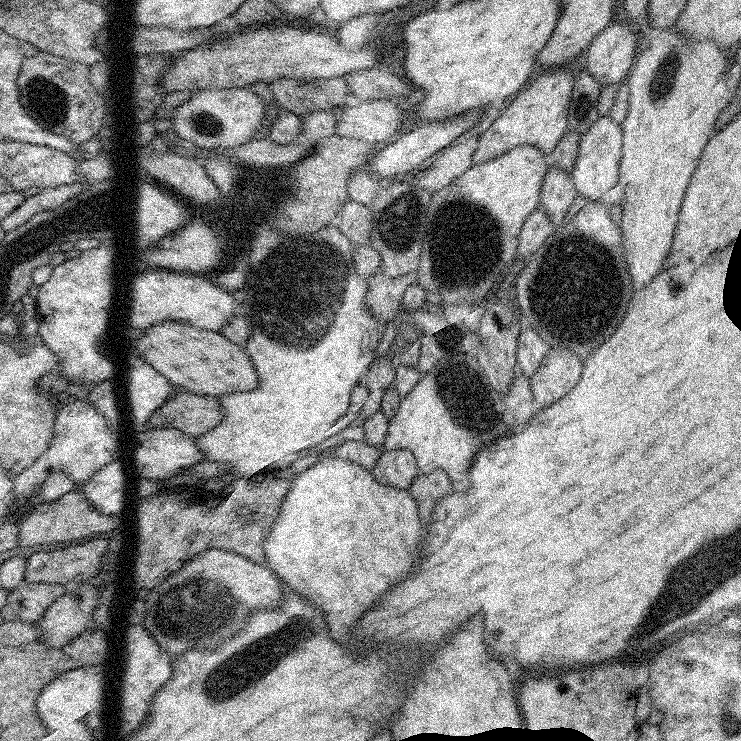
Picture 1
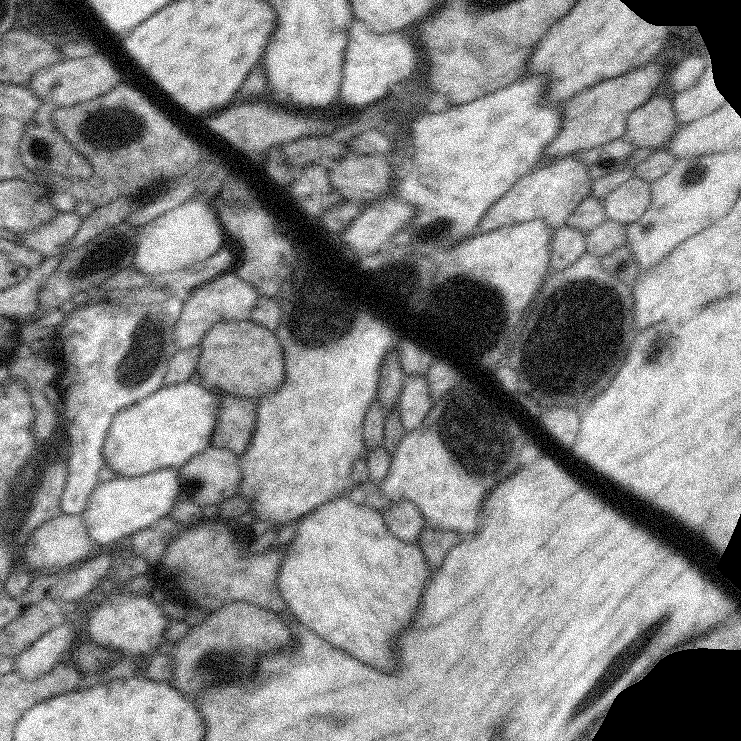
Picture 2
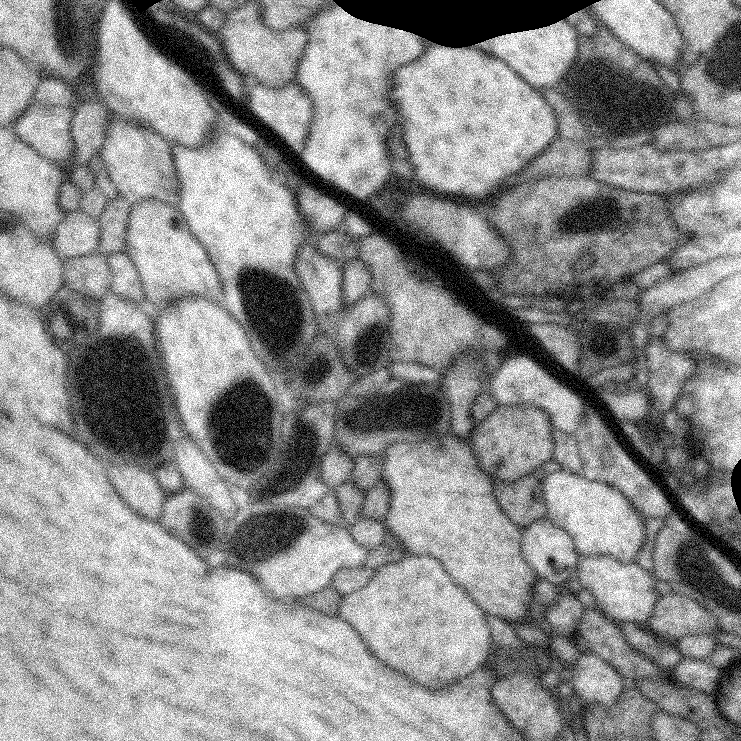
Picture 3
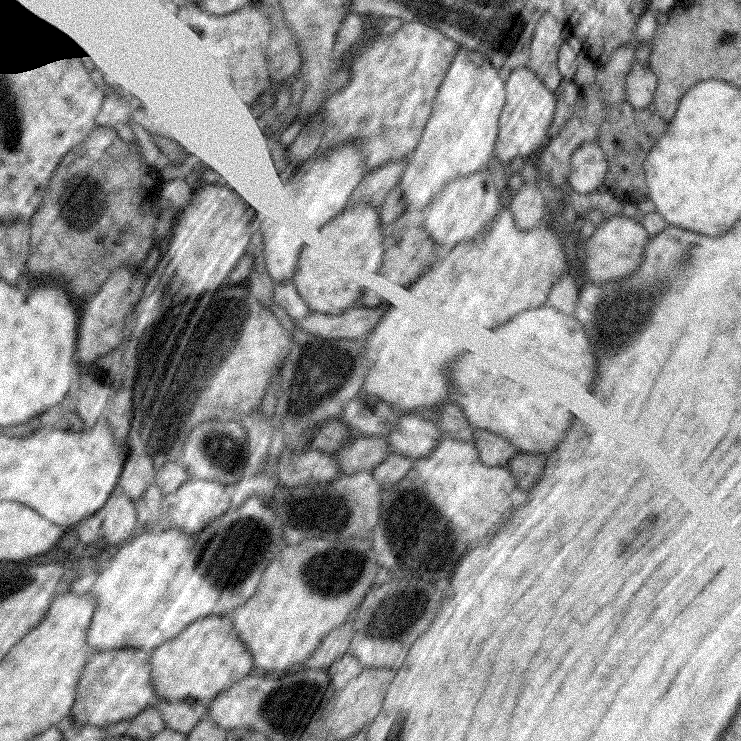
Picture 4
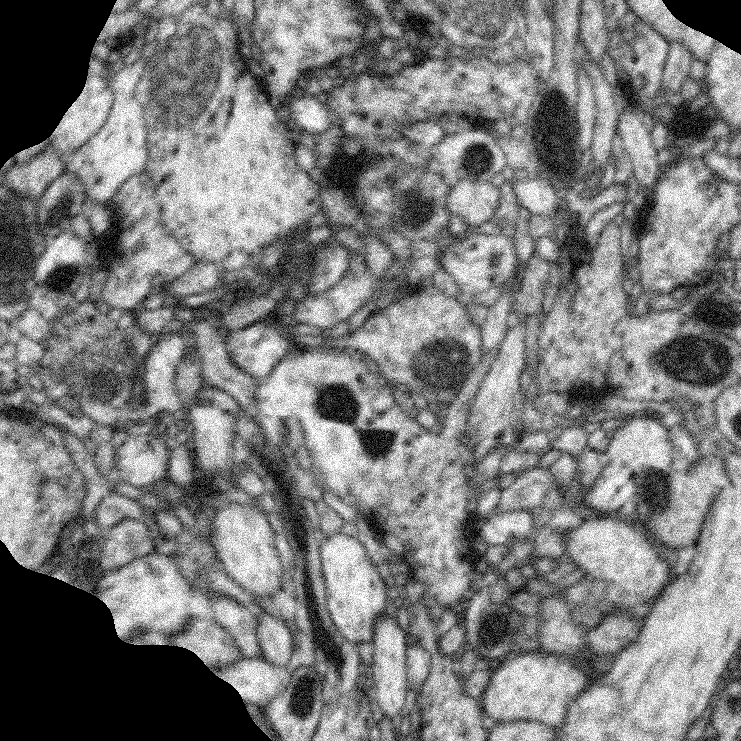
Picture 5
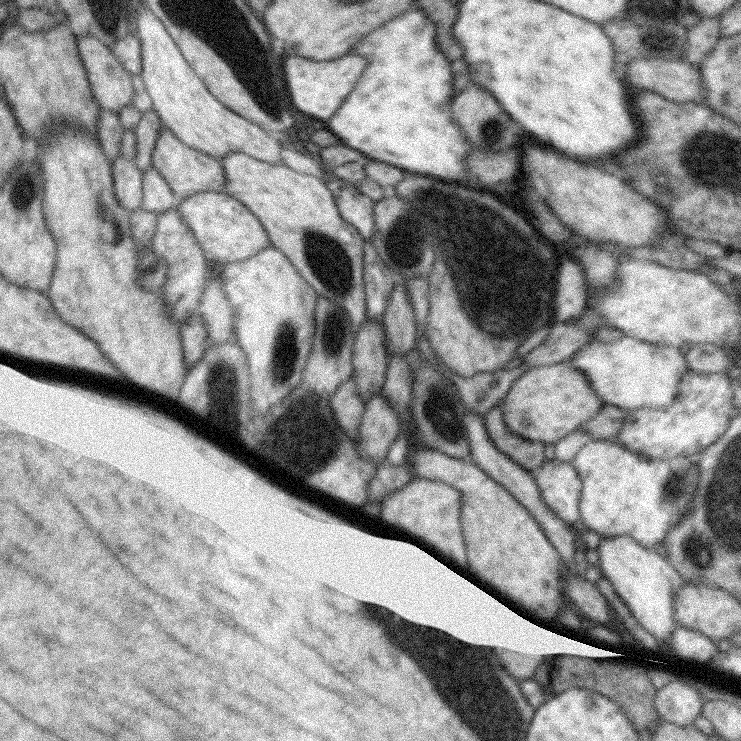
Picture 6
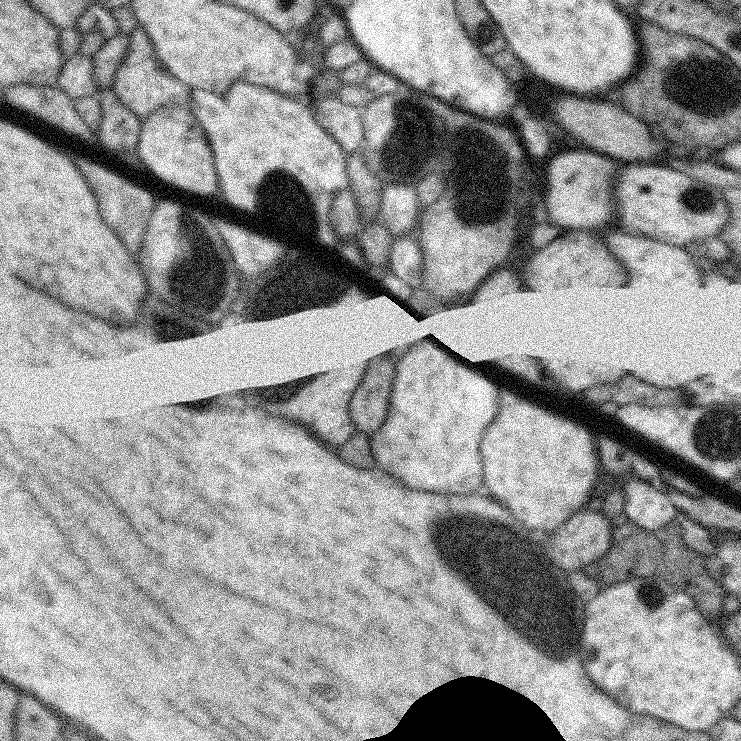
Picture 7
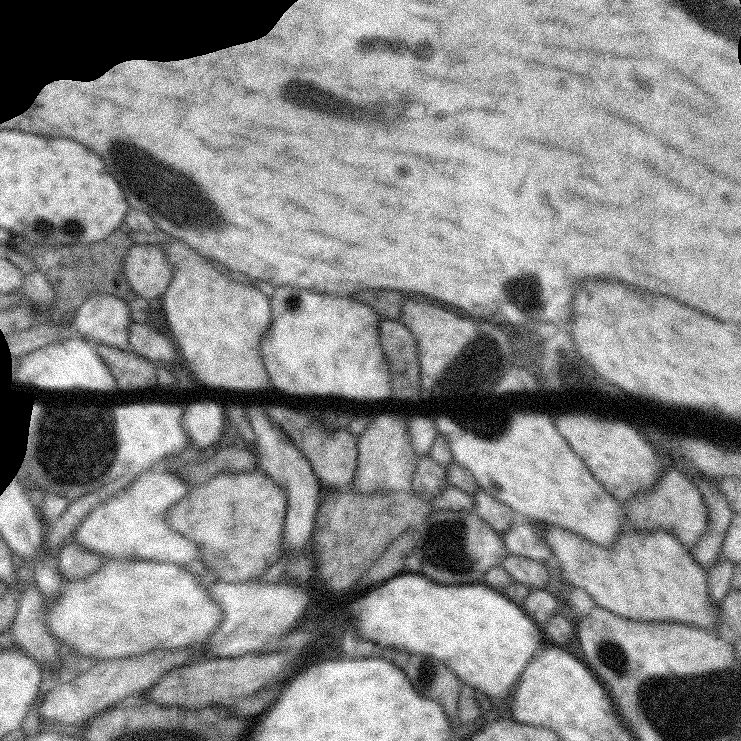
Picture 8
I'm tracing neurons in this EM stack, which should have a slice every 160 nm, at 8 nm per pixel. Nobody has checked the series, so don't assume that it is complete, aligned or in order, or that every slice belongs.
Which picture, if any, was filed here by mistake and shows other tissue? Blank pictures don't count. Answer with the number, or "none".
5

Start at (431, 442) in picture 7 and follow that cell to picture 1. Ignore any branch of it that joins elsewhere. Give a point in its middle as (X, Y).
(348, 543)

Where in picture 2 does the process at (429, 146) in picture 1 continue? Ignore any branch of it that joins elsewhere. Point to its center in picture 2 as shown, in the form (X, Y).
(366, 235)

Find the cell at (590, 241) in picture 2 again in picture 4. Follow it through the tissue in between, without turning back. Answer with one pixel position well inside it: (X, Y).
(209, 739)

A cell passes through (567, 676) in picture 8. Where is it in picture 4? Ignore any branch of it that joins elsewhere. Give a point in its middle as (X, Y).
(16, 534)

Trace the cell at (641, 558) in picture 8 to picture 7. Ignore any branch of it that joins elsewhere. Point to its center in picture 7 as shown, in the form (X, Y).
(210, 47)

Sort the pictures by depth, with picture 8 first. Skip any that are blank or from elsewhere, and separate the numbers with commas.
8, 7, 6, 4, 3, 2, 1

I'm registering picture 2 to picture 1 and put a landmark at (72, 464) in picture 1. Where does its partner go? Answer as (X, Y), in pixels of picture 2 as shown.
(95, 488)

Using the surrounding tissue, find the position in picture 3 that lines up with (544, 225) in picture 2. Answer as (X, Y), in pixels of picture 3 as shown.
(147, 270)

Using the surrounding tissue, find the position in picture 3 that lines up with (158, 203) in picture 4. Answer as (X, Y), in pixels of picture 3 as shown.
(613, 295)

